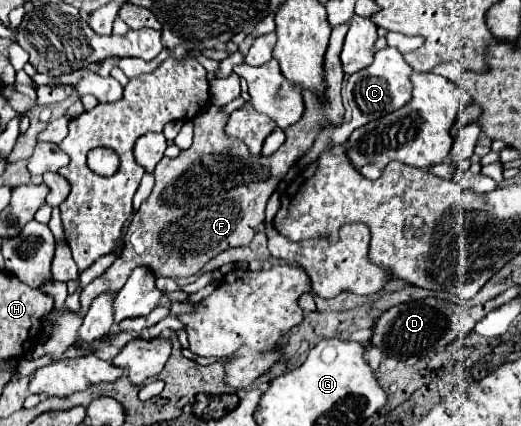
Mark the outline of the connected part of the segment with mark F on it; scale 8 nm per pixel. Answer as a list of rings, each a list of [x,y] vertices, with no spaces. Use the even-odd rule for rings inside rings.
[[[348,23],[332,27],[324,61],[328,101],[318,105],[318,99],[304,93],[304,115],[298,123],[286,129],[286,143],[276,153],[252,155],[240,139],[228,137],[224,127],[230,113],[226,113],[222,107],[210,103],[192,119],[192,147],[180,153],[176,159],[164,157],[154,169],[154,189],[140,205],[128,227],[122,257],[118,257],[88,287],[84,287],[80,293],[80,311],[59,318],[46,344],[40,348],[39,344],[34,346],[25,356],[26,359],[36,360],[45,355],[49,355],[54,362],[62,359],[63,352],[77,340],[76,331],[82,325],[92,301],[102,293],[118,293],[136,267],[148,267],[156,277],[190,277],[218,253],[230,247],[248,245],[252,241],[256,229],[260,223],[264,223],[264,207],[268,197],[274,193],[292,163],[296,163],[296,159],[300,159],[312,147],[318,131],[322,131],[322,121],[330,121],[330,127],[338,127],[344,121],[344,107],[340,99],[340,85],[344,79],[340,51],[346,31]]]

